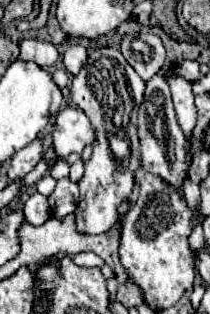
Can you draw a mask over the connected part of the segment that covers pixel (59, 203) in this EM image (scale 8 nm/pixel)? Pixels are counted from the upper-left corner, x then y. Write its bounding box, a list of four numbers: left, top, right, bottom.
[49,177,79,221]

